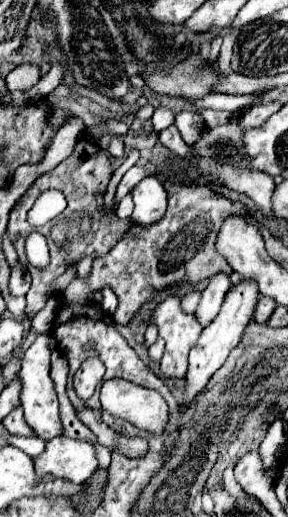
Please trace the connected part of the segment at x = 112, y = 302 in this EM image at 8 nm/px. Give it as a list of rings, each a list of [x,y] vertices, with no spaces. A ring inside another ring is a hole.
[[[103,287],[101,289],[101,297],[103,297],[103,301],[101,301],[103,311],[107,315],[113,315],[113,309],[117,309],[117,297],[115,297],[115,293],[109,287]]]

